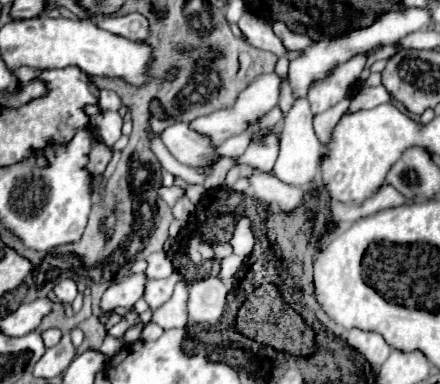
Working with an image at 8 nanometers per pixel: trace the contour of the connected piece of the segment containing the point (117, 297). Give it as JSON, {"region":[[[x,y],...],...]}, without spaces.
{"region":[[[132,274],[126,282],[110,286],[100,300],[100,310],[110,314],[116,308],[130,308],[144,294],[144,282],[144,274]]]}

